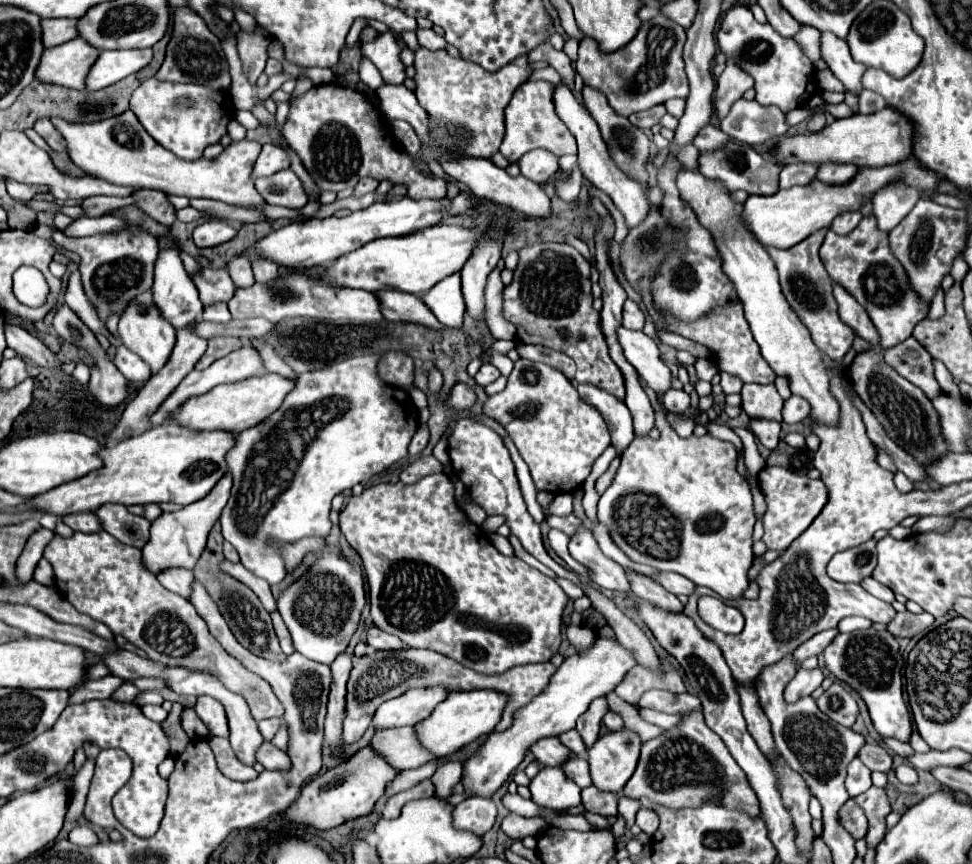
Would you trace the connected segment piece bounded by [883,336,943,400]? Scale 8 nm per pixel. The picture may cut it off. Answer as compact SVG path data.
M913 336L907 338L905 342L885 350L883 360L889 362L889 366L899 376L907 378L911 384L921 388L931 400L939 398L943 394L933 376L931 356L921 348L921 344Z

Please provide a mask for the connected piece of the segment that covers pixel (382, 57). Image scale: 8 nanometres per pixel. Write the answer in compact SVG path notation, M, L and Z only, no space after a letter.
M391 32L379 34L377 40L363 44L361 52L377 66L387 84L403 84L405 66L399 60L401 48L395 44L395 36Z

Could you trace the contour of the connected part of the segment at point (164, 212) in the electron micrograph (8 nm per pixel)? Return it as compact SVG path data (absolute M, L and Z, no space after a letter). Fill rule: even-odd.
M135 190L131 194L135 198L135 206L155 218L159 224L171 228L175 222L175 206L169 202L169 196L159 190Z

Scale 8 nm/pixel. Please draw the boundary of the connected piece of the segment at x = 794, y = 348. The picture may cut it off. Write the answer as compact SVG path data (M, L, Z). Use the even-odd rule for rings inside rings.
M687 168L681 170L677 178L677 188L681 192L681 198L689 202L689 206L697 214L699 222L713 234L717 250L723 258L723 270L735 284L735 290L745 308L745 318L767 364L777 376L789 378L793 394L809 400L813 408L811 418L835 424L839 418L839 404L829 392L829 372L825 368L823 354L813 344L807 326L803 326L803 322L799 322L799 316L791 310L791 306L787 306L787 300L783 298L779 286L779 274L775 270L775 264L771 262L769 252L759 246L759 242L755 242L755 238L743 226L743 220L739 216L741 206L731 200L729 192L721 186L721 182L709 180L703 174L693 174Z

